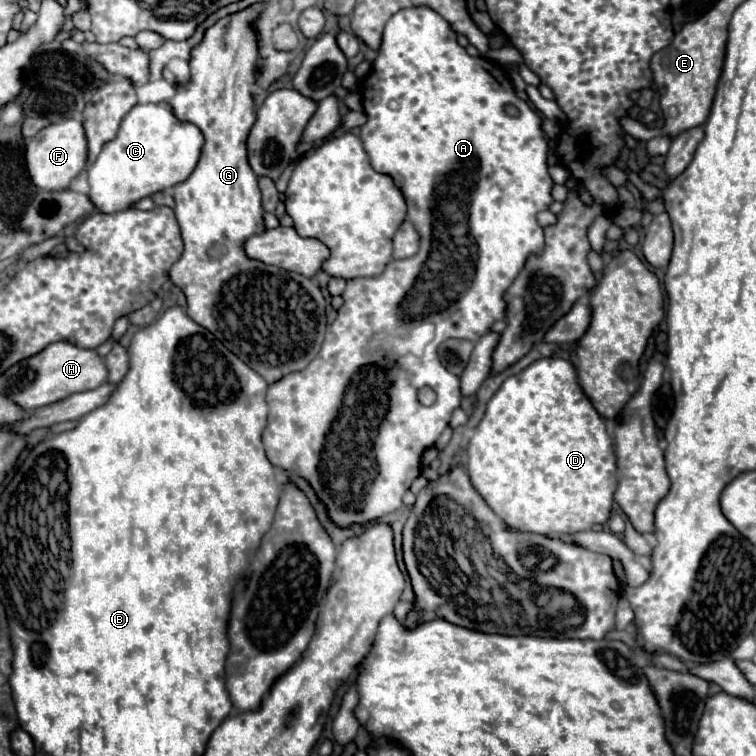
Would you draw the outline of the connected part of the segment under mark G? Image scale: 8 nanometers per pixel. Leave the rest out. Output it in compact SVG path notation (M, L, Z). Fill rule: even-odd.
M260 3L222 17L208 27L204 39L192 49L190 81L178 83L176 95L168 101L178 119L196 123L204 135L204 147L196 169L186 181L172 189L176 201L174 213L184 239L184 253L172 265L168 275L188 299L188 317L216 335L224 347L260 373L268 383L274 383L292 371L304 369L318 355L326 333L326 301L320 287L308 277L268 267L260 261L248 259L242 251L242 243L250 235L264 231L258 179L246 159L246 137L256 121L254 99L250 93L258 75L258 43L256 27L252 27L252 23L256 23L256 15L260 15Z

